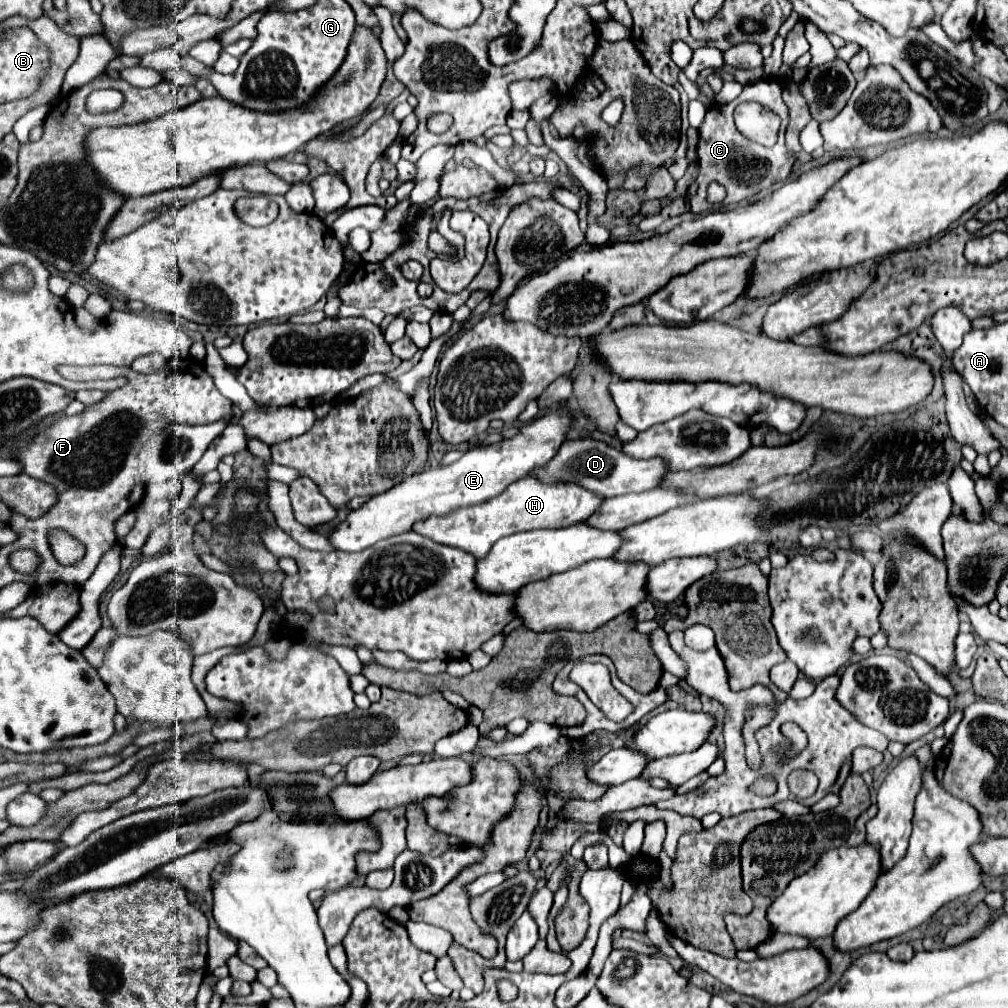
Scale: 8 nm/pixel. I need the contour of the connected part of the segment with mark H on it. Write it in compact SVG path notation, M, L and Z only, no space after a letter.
M524 477L498 499L490 499L490 503L480 503L474 507L464 507L454 511L454 515L444 515L444 517L428 517L424 521L414 523L414 533L434 539L434 543L442 543L448 547L458 547L476 559L482 559L488 555L490 547L506 535L520 533L520 531L530 531L530 529L544 529L544 527L570 527L574 523L584 521L590 517L594 511L598 511L602 499L596 497L594 493L578 487L578 485L544 485L534 477Z

